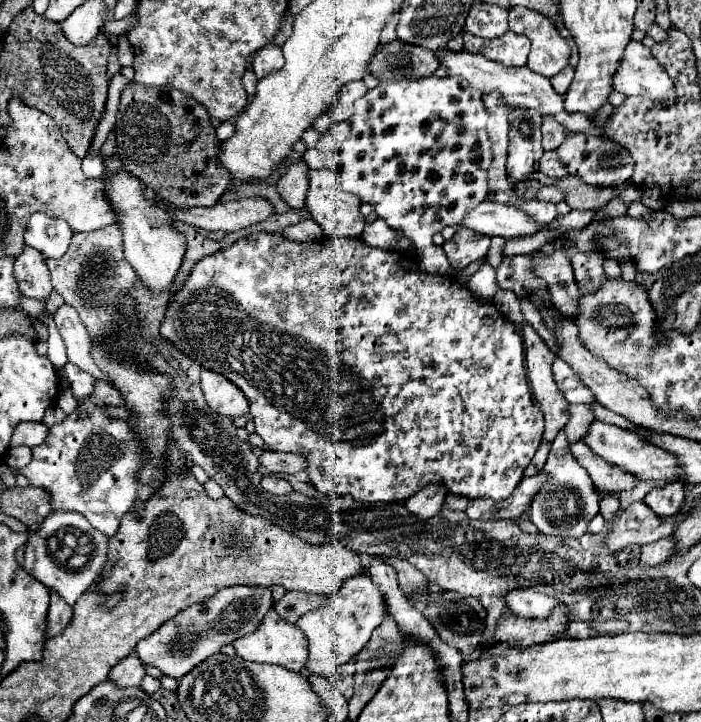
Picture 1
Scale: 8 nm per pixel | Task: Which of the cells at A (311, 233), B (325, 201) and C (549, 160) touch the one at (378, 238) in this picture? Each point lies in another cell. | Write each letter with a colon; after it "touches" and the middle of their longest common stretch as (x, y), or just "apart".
A: apart
B: touches (363, 229)
C: apart

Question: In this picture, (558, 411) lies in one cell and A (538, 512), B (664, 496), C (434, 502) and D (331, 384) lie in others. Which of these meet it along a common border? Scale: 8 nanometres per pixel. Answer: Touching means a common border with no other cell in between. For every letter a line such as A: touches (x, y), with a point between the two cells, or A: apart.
A: touches (556, 435)
B: apart
C: apart
D: touches (528, 383)

